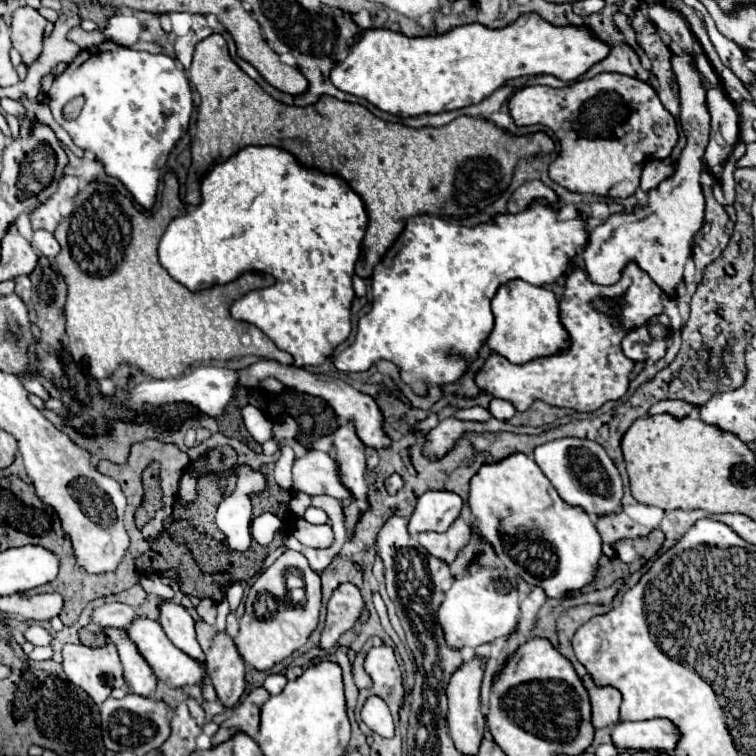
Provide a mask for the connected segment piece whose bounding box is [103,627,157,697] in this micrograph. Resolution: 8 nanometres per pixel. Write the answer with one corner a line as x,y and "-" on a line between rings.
107,627
107,629
103,629
103,633
107,635
107,639
111,643
115,643
115,647
119,651
119,657
121,657
121,663
123,663
123,669
125,669
125,683
129,687
129,693
139,693
139,695
149,697
155,689
157,677
153,675
151,667
147,665
147,661
143,659
137,645
127,635
127,631

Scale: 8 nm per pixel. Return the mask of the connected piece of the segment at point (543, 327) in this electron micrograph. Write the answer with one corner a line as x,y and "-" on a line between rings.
521,279
505,283
491,301
495,327
487,337
491,351
507,357
511,363
527,363
535,357
547,357
567,347
567,331
559,325
557,297
545,289
529,285

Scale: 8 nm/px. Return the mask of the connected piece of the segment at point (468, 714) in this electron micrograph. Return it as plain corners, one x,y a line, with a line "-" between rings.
475,655
471,661
465,661
455,673
451,675
451,681
447,685
447,701
449,701
449,711
447,711
447,725
449,725
449,735
455,741
455,747
461,753
471,753
477,755
479,751
479,741
483,739
483,727
485,727
485,715
481,711
481,683
485,675
485,661

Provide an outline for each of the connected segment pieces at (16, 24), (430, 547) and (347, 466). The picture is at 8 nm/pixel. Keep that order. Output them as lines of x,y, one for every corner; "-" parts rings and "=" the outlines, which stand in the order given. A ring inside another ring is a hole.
21,7
13,13
11,41
27,65
35,61
41,53
45,25
47,25
47,19
37,9
=
461,515
455,519
455,523
443,531
443,533
435,533
435,531
425,531
419,533
417,539
419,543
433,555
443,559
445,563
451,563
457,559
459,551
463,547
467,547
467,543
471,541
473,535
473,527
469,521
465,521
=
353,421
341,425
335,433
335,457
339,461
341,481
351,491
351,501
345,507
347,529
351,531
359,519
359,515
367,509
367,483
365,483
365,445
359,441
355,433

